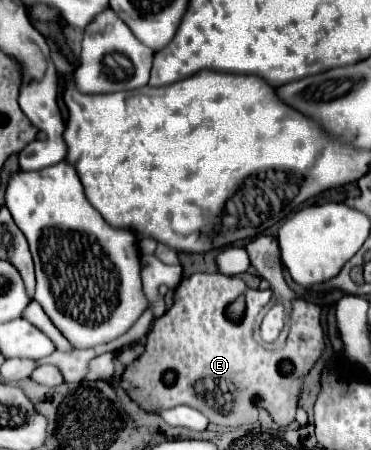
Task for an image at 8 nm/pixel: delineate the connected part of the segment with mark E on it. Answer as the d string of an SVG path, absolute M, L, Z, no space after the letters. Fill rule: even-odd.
M221 273L185 277L175 291L171 309L155 319L145 343L145 353L127 365L121 375L121 379L131 385L127 391L131 401L137 403L145 413L153 415L157 409L189 405L199 409L213 425L237 427L257 421L253 399L259 397L261 407L277 425L293 423L299 397L299 379L313 367L325 349L323 329L319 323L321 309L305 299L293 301L291 329L285 347L267 351L253 339L253 317L267 305L269 297L271 291L247 289L239 277L227 277ZM241 293L247 295L245 313L241 321L231 321L227 317L227 307ZM285 359L295 365L293 377L283 377L279 371L279 363ZM309 363L311 367L307 367ZM167 371L177 373L173 385L163 383L163 375Z

